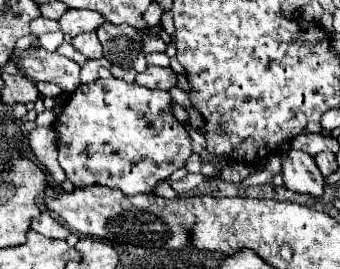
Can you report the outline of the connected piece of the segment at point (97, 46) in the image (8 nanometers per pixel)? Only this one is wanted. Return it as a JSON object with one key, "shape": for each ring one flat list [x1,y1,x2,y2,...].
{"shape":[[87,32,87,34,79,34,73,38,71,42,75,46,75,50,79,50,83,56,87,56,89,60,91,58,101,58,103,52,101,52,101,42,97,38,95,32]]}

